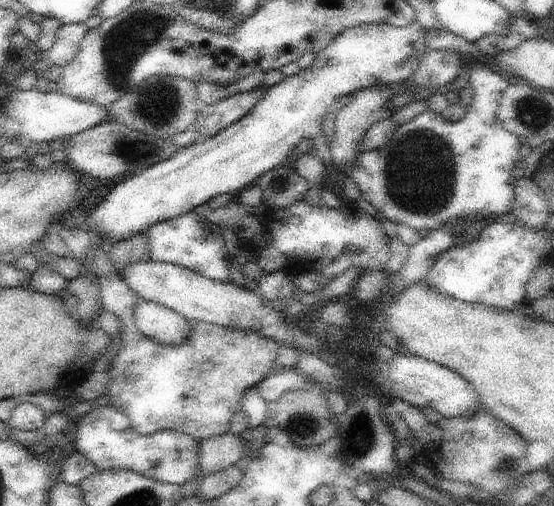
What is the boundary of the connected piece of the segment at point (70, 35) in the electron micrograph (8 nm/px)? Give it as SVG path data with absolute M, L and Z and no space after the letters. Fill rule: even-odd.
M86 23L62 24L56 33L53 46L41 58L55 66L67 66L79 54L89 29Z

